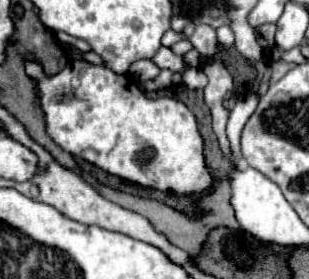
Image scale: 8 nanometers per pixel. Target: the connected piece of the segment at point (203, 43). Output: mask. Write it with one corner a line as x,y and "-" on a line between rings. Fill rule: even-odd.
198,25
194,35
190,37
190,43
194,49
200,51
202,57
216,57
220,45
218,45
218,39
216,39
216,29
212,29
210,25

